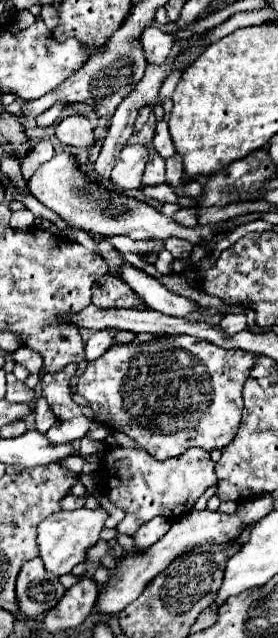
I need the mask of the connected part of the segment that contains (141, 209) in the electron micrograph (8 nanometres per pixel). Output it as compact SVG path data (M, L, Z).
M66 152L56 154L50 162L42 164L42 170L36 170L34 176L28 182L28 188L32 192L34 198L38 198L44 206L48 206L50 210L58 212L68 224L82 228L82 230L90 230L102 236L128 236L132 240L162 240L166 242L168 238L182 238L196 244L206 244L212 234L224 232L224 230L232 230L240 224L252 222L252 220L260 220L262 214L246 214L246 216L238 216L236 220L226 220L220 222L218 226L194 226L194 228L186 228L180 226L176 220L166 218L164 214L160 214L158 210L154 210L152 206L148 206L146 202L134 200L134 198L126 198L120 196L116 192L108 192L106 188L98 186L98 184L90 184L88 178L78 170L78 166L74 164L74 158Z

